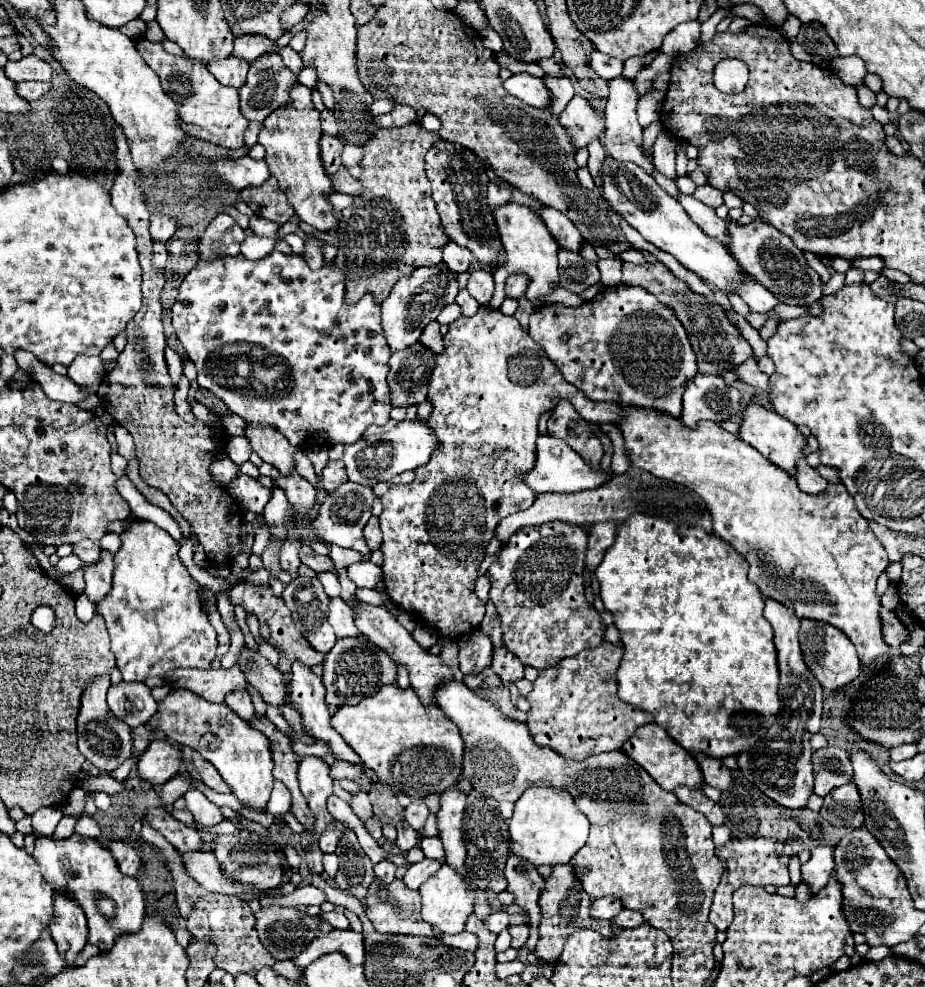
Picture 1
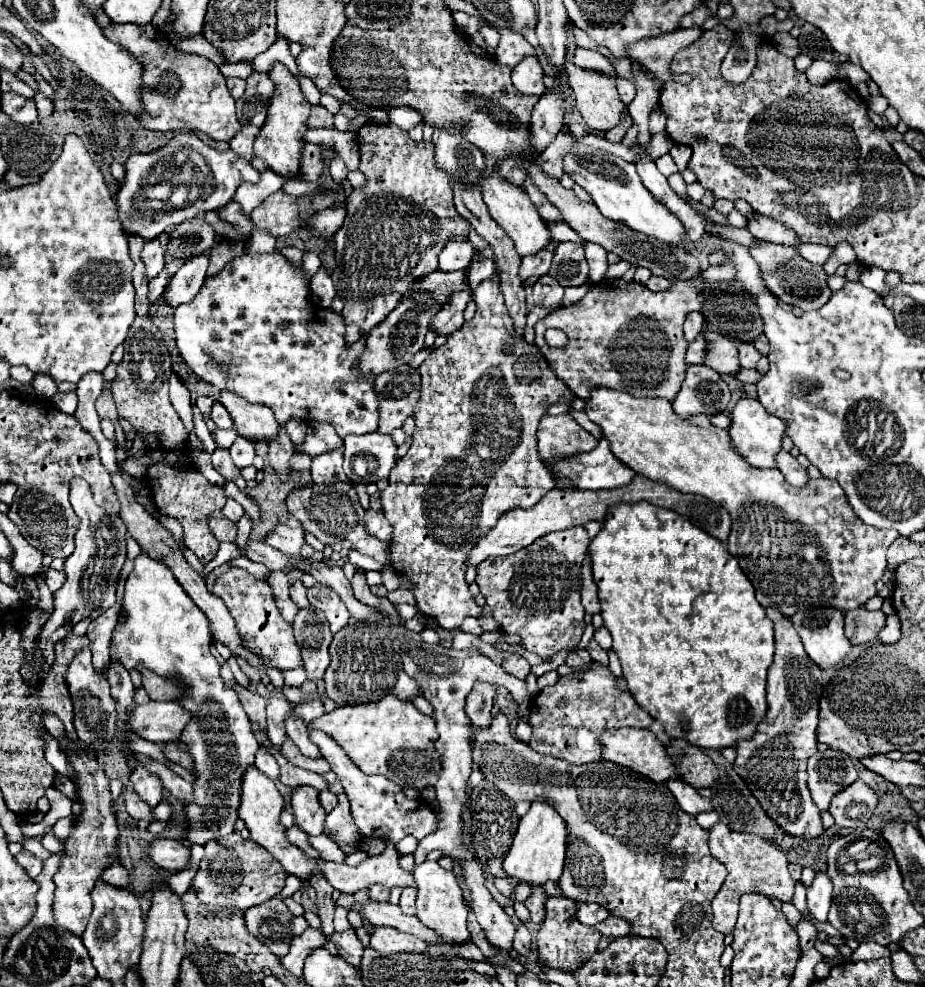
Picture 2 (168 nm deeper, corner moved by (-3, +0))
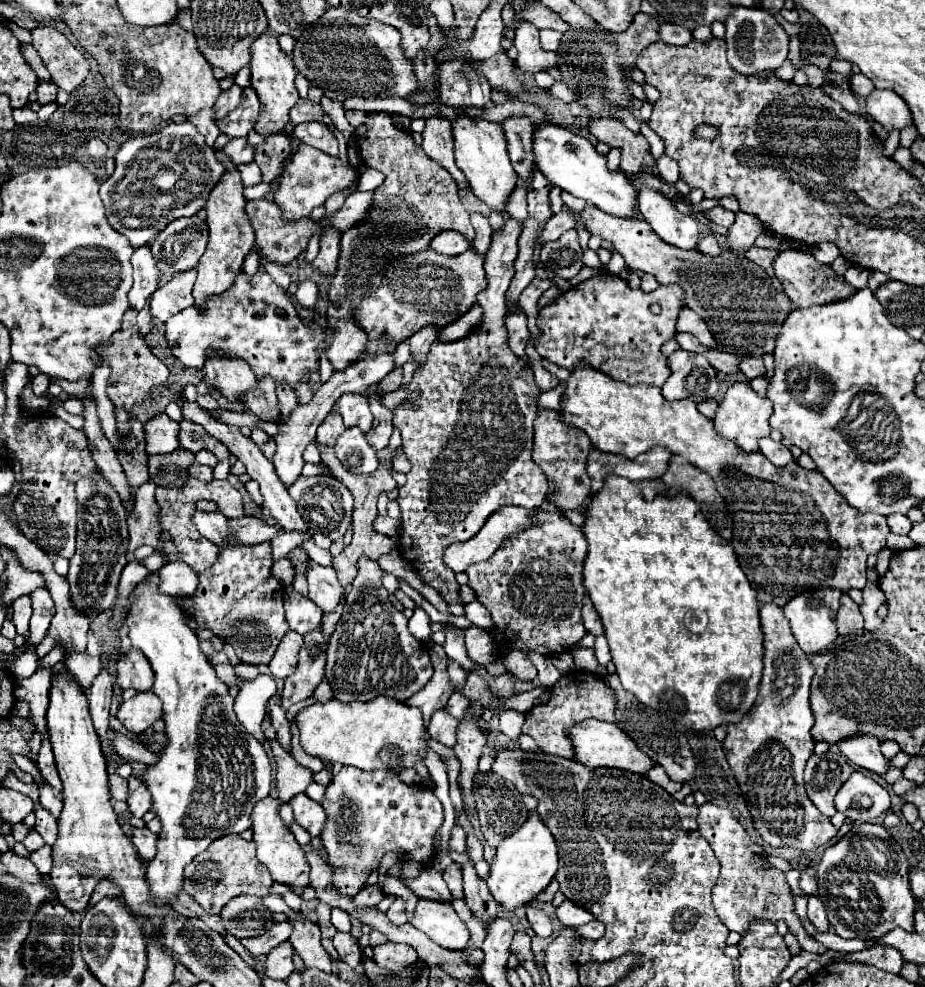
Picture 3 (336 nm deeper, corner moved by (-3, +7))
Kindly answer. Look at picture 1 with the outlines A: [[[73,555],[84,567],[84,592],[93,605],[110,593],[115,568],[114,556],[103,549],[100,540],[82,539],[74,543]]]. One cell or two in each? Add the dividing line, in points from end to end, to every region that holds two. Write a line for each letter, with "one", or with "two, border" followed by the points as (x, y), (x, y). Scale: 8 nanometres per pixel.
A: two, border (104, 550), (101, 553), (101, 558), (96, 563), (92, 566), (84, 567)

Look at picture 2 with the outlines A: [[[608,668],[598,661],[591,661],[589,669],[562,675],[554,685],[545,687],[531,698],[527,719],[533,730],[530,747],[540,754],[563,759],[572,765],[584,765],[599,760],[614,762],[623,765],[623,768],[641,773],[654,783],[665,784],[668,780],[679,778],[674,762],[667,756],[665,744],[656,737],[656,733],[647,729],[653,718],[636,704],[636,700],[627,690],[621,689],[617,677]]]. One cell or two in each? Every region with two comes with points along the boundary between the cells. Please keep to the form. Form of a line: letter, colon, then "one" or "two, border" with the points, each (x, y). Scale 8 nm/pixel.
A: two, border (646, 729), (635, 726), (609, 727), (598, 738), (602, 746), (601, 759)

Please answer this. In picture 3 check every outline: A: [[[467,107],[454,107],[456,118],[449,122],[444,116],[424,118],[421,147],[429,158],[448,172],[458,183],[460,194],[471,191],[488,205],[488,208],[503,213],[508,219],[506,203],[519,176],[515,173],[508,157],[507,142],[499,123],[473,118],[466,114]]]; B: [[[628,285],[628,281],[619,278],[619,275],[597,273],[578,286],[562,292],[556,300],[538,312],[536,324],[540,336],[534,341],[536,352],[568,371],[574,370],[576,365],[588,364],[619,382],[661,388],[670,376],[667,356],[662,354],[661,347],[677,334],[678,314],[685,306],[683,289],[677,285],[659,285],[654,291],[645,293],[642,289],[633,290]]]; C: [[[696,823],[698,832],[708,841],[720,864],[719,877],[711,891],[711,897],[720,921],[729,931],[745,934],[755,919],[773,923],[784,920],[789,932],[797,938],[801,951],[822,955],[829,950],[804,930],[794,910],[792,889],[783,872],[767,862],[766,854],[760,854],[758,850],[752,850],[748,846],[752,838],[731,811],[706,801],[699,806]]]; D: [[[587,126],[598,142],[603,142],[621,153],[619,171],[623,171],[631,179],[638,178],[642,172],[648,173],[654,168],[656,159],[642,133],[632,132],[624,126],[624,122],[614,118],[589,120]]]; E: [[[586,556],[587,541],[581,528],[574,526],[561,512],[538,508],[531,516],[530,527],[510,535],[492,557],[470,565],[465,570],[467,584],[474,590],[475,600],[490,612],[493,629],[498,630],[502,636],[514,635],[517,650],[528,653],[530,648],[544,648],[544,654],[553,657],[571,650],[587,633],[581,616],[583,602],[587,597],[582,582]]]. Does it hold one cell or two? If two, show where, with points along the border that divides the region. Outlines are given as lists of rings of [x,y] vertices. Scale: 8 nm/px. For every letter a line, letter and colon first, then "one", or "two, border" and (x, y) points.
A: two, border (451, 123), (450, 135), (453, 156), (470, 190)
B: one
C: one
D: one
E: one

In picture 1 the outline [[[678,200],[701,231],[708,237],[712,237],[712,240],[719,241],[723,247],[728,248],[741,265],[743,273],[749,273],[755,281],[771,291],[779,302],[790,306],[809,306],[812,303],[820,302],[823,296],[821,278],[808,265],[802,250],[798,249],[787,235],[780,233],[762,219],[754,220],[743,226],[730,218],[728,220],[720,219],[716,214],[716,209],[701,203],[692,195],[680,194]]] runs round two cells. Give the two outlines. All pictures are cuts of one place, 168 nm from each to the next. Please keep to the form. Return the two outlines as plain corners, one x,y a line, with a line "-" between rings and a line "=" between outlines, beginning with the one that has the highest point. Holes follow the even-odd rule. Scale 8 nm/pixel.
680,194
678,200
687,215
693,219
693,222
705,235
712,237
712,240
719,241
719,244
723,247
730,248
728,225
726,220
718,217
716,209
701,203
692,195
=
762,219
740,226
735,220
726,220
730,234
730,252
741,265
743,273
749,273
771,291
781,303
790,306
809,306
820,302
823,296
823,284
818,273
808,265
801,249
793,240
779,230
774,229

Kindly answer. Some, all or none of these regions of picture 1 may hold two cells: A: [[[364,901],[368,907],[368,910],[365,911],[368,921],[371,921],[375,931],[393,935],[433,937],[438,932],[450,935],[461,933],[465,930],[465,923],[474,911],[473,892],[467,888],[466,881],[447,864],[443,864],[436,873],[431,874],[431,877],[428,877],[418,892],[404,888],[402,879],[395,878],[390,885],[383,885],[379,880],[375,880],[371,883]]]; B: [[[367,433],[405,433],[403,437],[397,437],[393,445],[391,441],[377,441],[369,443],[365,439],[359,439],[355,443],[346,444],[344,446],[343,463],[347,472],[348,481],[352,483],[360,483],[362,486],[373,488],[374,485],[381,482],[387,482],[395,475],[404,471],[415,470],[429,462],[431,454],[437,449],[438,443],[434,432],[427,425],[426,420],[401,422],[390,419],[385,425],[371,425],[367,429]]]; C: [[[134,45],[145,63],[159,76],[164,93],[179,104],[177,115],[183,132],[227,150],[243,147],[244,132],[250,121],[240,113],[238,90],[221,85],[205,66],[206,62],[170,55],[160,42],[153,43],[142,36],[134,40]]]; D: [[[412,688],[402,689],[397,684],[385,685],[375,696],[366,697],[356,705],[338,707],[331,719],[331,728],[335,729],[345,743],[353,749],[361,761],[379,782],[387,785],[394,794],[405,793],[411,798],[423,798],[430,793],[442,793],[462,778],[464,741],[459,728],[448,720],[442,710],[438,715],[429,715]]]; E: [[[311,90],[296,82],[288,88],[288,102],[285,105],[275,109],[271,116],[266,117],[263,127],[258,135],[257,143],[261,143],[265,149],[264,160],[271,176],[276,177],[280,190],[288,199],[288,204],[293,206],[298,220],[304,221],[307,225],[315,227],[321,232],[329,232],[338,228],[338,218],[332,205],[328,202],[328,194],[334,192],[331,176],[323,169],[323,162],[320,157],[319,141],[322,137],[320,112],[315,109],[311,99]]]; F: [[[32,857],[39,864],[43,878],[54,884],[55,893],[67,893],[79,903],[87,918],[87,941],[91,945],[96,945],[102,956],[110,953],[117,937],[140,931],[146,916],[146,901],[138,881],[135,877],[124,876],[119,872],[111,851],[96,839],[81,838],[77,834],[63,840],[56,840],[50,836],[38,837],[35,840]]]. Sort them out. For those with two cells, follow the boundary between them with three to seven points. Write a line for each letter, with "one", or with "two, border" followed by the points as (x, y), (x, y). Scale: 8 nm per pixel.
A: two, border (418, 892), (421, 904), (420, 916), (435, 932)
B: one
C: one
D: one
E: one
F: one

